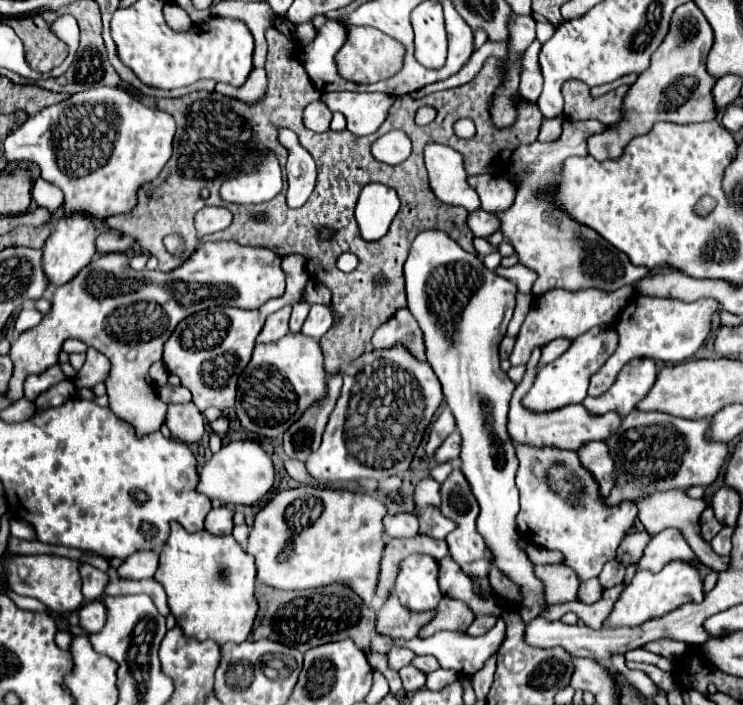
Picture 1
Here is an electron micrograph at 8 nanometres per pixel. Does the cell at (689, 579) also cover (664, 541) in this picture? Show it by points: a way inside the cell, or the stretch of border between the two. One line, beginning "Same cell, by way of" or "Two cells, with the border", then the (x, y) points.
Two cells, with the border (637, 572), (647, 571), (657, 573), (665, 567), (665, 564), (668, 564), (669, 562), (675, 560), (684, 560), (685, 562), (691, 564)

